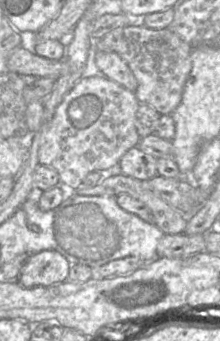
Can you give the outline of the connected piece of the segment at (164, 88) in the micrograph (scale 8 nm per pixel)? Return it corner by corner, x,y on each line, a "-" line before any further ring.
128,25
95,40
94,46
97,51
118,54
127,63
137,80
134,93
140,103
150,105
161,115
171,114
180,104
192,68
193,47
169,27
153,29

